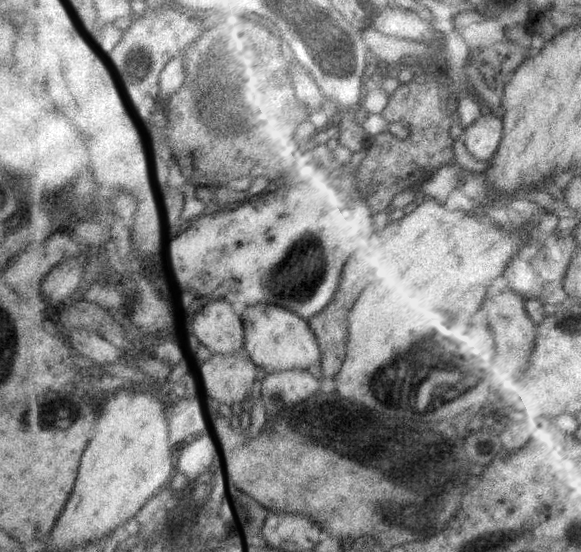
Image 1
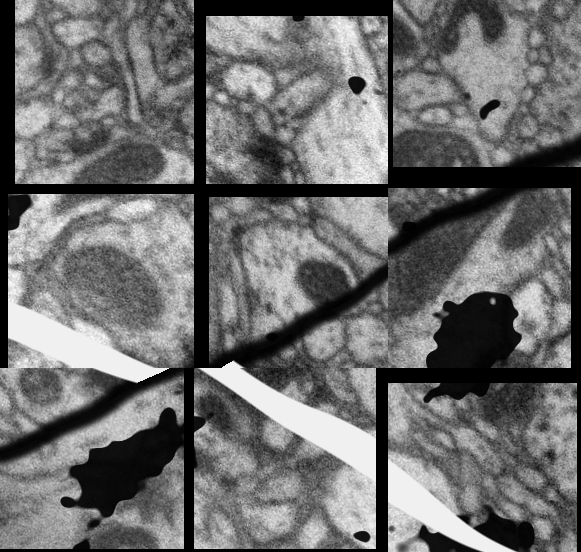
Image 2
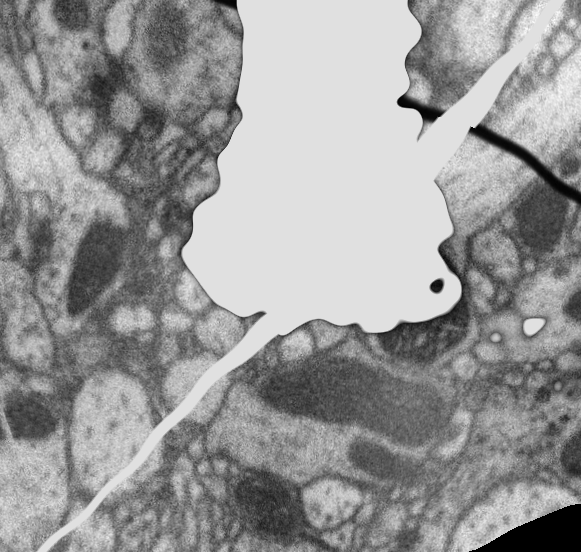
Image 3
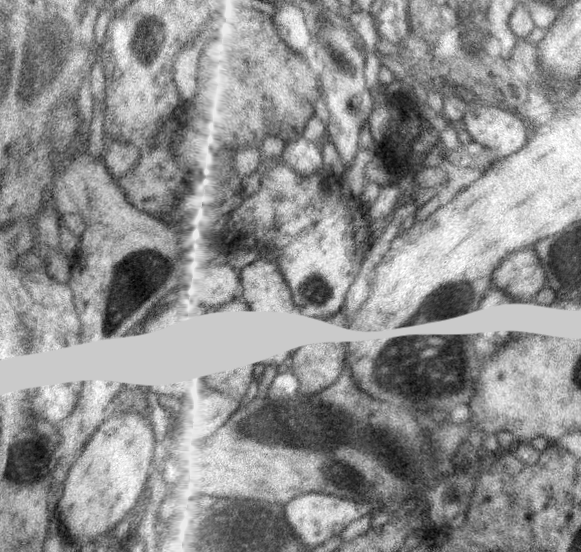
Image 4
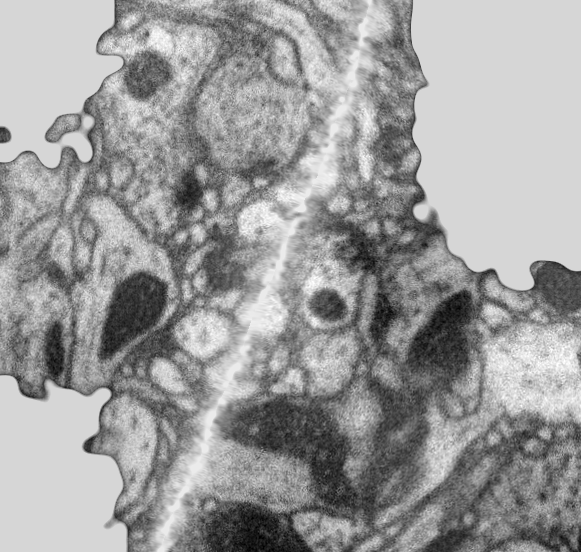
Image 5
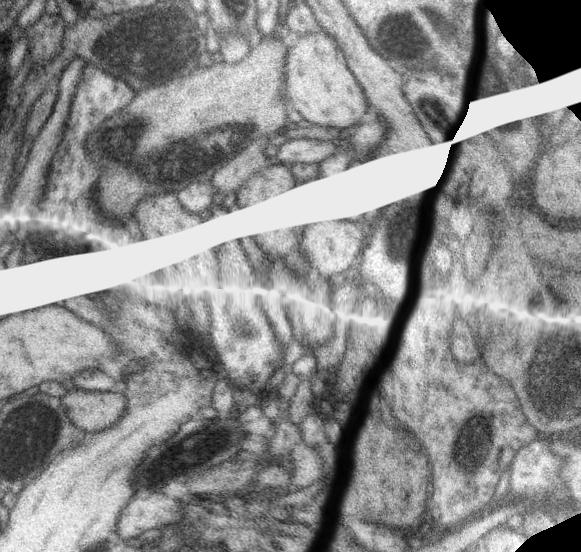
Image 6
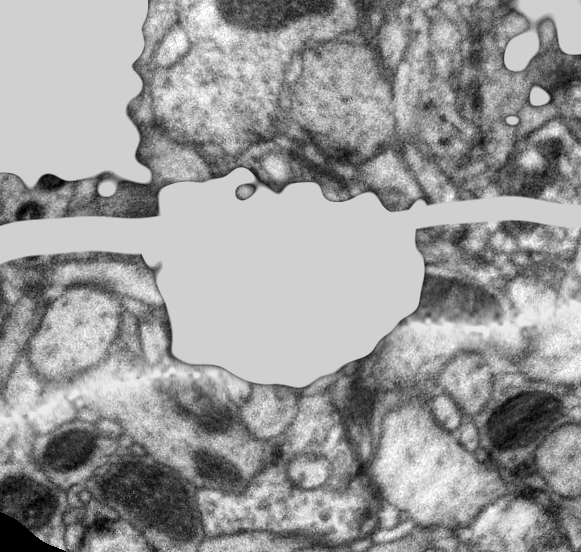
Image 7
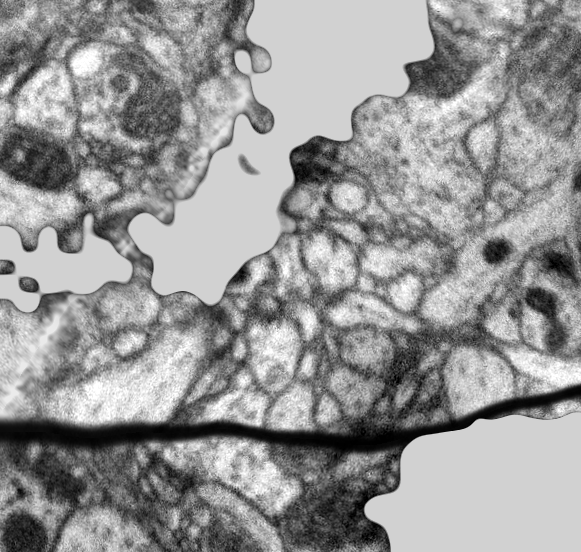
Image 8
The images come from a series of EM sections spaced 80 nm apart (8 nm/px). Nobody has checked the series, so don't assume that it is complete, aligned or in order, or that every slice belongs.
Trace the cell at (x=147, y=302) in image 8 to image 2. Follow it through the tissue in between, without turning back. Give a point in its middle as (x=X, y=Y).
(x=417, y=88)

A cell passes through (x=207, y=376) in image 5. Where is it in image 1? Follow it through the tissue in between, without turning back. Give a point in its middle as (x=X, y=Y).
(x=229, y=379)

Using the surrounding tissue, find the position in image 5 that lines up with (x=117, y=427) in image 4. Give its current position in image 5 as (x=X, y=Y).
(x=114, y=416)

